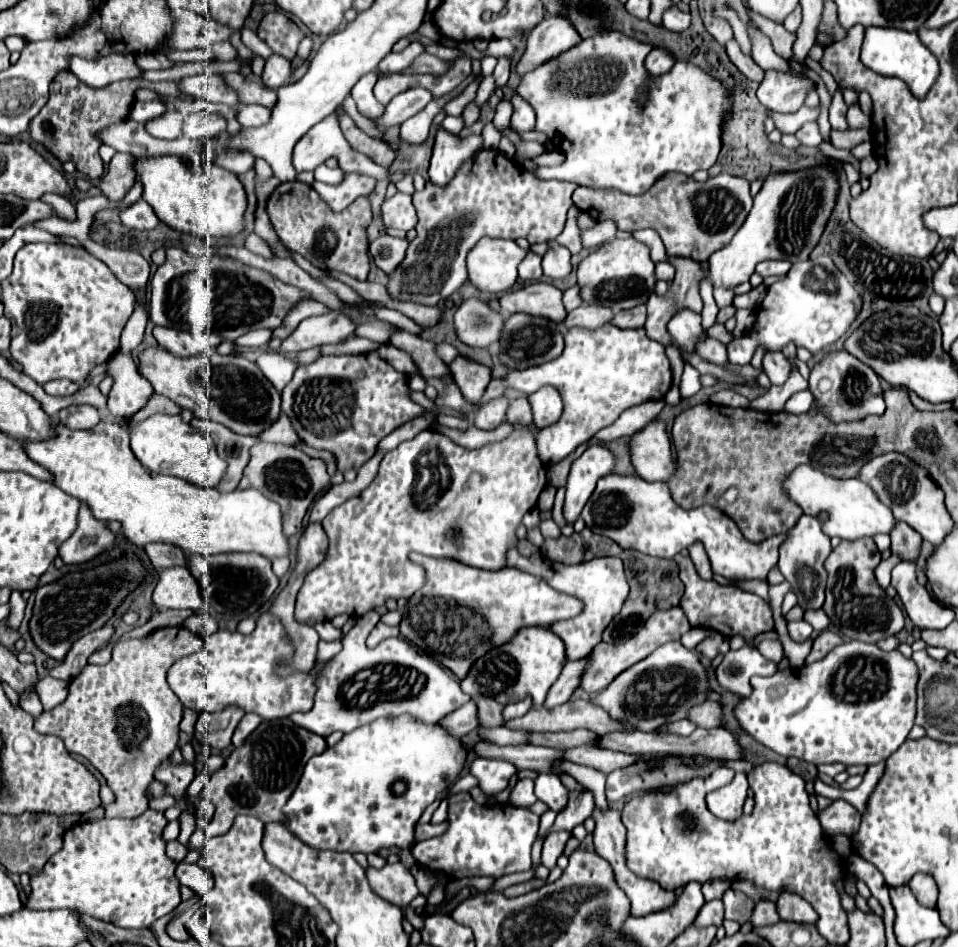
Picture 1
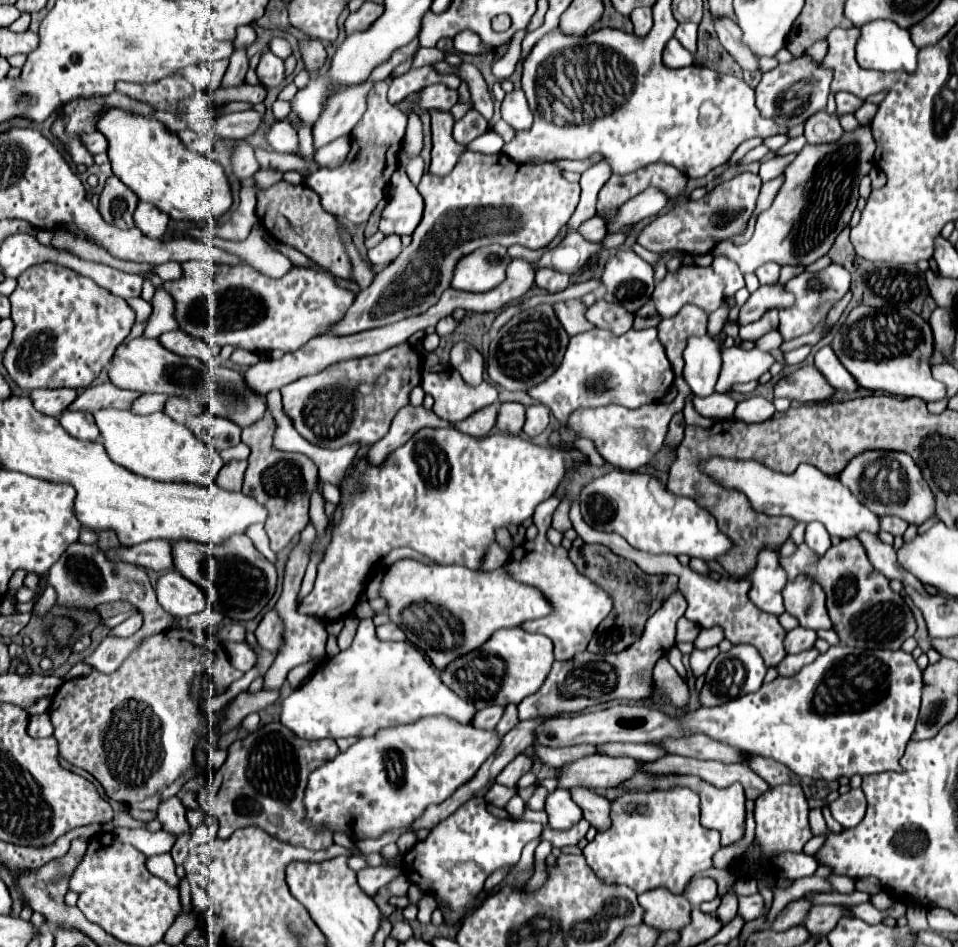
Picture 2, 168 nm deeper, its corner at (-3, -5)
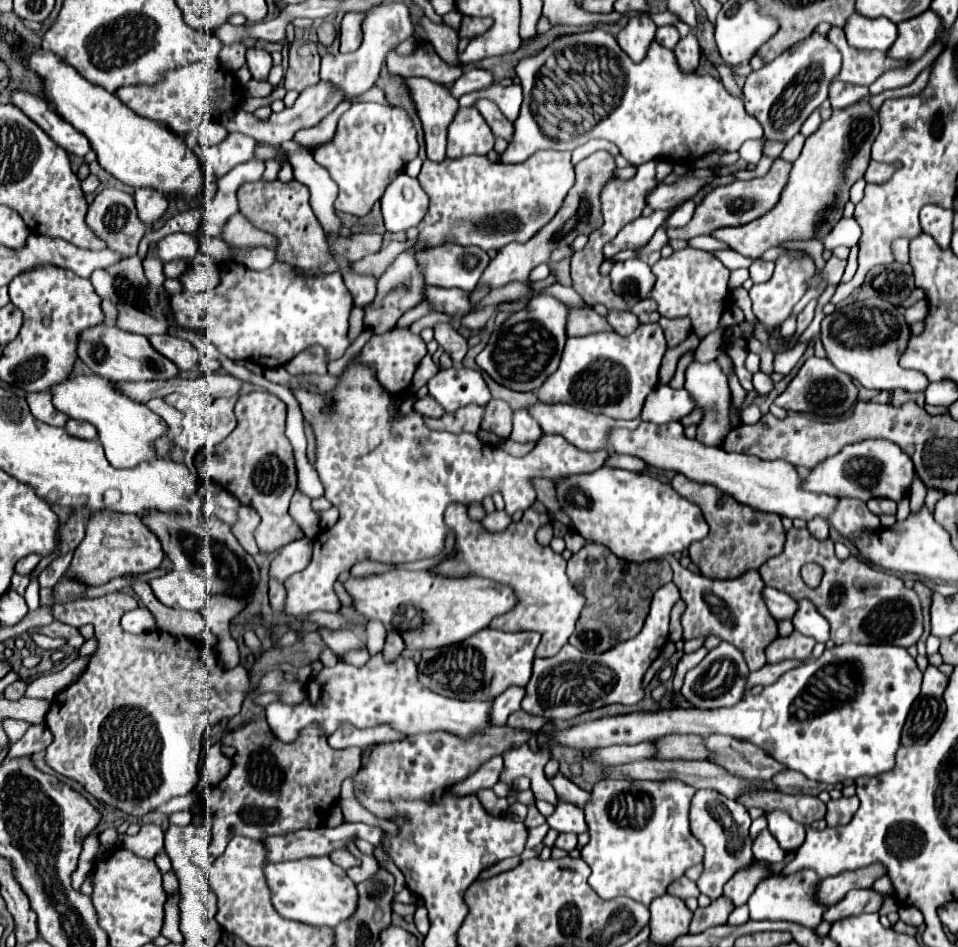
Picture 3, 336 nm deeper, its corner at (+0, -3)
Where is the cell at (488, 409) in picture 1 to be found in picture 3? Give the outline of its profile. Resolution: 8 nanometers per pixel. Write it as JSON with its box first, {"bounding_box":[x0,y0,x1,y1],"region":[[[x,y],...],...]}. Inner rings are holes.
{"bounding_box":[424,405,484,433],"region":[[[468,405],[462,407],[460,411],[452,413],[452,415],[442,415],[438,419],[424,419],[428,427],[436,429],[436,431],[450,431],[450,433],[478,433],[480,431],[480,421],[484,415],[484,407],[478,405]]]}

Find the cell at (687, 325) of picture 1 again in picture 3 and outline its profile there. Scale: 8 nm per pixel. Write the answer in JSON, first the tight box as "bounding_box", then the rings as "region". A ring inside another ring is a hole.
{"bounding_box":[686,361,732,445],"region":[[[694,361],[692,365],[688,365],[686,369],[686,391],[690,391],[690,395],[696,399],[698,407],[704,409],[704,421],[698,425],[698,435],[696,439],[704,445],[720,445],[724,441],[724,435],[732,429],[730,421],[728,421],[728,409],[730,409],[730,389],[728,389],[728,381],[726,375],[722,371],[722,367],[718,365],[718,361],[710,361],[710,363],[698,363]]]}

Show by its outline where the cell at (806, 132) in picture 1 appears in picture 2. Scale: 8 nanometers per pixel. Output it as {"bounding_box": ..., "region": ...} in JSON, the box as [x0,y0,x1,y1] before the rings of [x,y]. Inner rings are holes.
{"bounding_box":[777,135,807,157],"region":[[[803,135],[797,137],[797,139],[789,139],[789,141],[777,151],[777,155],[783,157],[783,155],[789,155],[789,153],[799,153],[799,151],[805,147],[805,143],[807,143],[807,141],[805,141]]]}

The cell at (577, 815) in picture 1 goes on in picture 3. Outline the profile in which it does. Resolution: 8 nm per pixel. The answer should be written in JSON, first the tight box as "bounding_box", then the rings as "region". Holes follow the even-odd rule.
{"bounding_box":[556,833,578,851],"region":[[[560,833],[556,839],[556,847],[566,849],[566,851],[576,849],[576,845],[578,845],[578,837],[574,833]]]}

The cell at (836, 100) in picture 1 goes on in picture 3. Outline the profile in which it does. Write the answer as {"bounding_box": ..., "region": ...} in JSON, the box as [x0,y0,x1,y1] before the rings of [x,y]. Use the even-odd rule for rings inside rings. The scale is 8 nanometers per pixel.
{"bounding_box":[830,81,868,109],"region":[[[834,81],[830,85],[830,103],[832,109],[846,109],[858,101],[868,97],[868,87],[858,87],[858,85],[848,85],[842,81]]]}

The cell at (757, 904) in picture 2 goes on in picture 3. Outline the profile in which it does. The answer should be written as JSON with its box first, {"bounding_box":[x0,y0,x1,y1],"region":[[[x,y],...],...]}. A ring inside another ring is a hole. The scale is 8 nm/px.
{"bounding_box":[748,871,824,929],"region":[[[800,871],[796,875],[770,877],[766,881],[760,881],[758,887],[754,889],[754,893],[748,899],[750,919],[752,921],[784,919],[784,921],[794,921],[794,923],[800,923],[804,927],[814,929],[822,921],[822,913],[824,913],[824,905],[820,905],[816,901],[816,895],[814,895],[818,881],[820,879],[818,879],[818,875],[814,871]]]}

